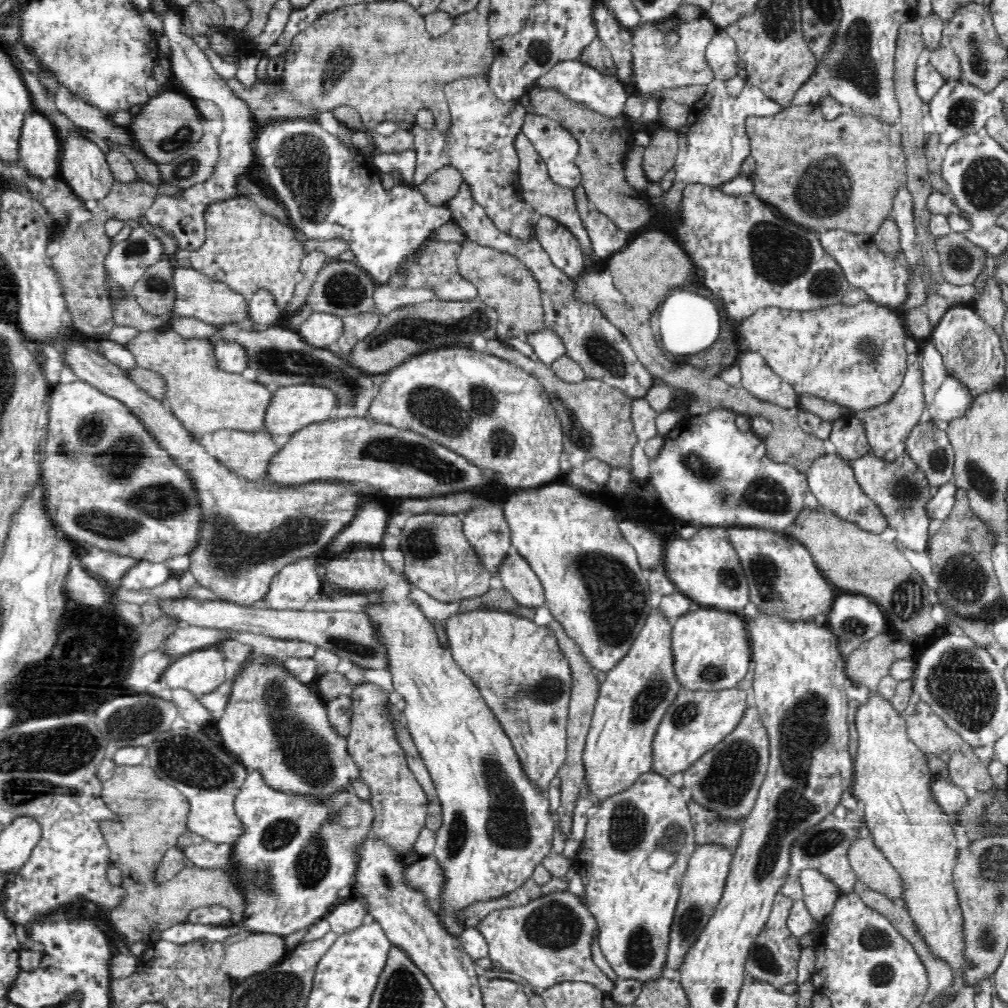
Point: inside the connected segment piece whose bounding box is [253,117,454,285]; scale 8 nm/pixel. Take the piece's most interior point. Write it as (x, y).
(329, 192)

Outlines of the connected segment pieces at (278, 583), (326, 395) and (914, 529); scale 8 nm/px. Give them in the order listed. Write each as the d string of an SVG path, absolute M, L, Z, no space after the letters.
M306 558L284 565L269 582L269 589L261 600L261 608L274 610L302 610L308 600L324 588L314 564Z
M298 384L288 386L288 388L278 388L271 401L269 412L262 432L285 435L294 434L298 430L307 428L315 423L326 421L339 406L337 394L324 385Z
M905 449L894 462L886 462L872 453L850 463L854 469L854 477L864 491L882 511L886 517L888 527L896 533L897 544L910 548L914 552L927 550L929 545L928 530L930 518L928 518L928 502L937 492L934 484L926 477L924 469L920 469L915 460L909 456Z

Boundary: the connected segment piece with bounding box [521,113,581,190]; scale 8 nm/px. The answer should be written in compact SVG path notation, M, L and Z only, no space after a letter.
M526 113L521 132L538 151L544 163L546 163L549 175L555 185L560 185L573 190L581 185L581 174L576 157L579 151L578 141L558 121L538 113Z

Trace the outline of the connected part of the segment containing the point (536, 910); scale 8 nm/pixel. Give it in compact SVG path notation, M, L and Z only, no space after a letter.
M551 892L548 896L542 896L532 900L526 906L517 908L504 908L494 910L480 920L476 927L480 935L488 944L488 955L491 960L498 962L502 968L514 972L525 978L538 990L550 987L554 981L562 979L582 979L592 983L600 991L610 992L615 986L612 980L600 970L592 959L592 941L599 938L598 924L588 904L582 904L580 898L572 892Z

